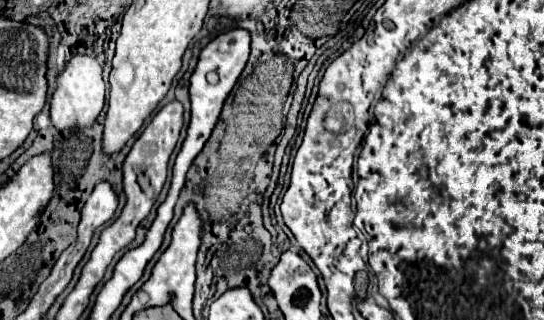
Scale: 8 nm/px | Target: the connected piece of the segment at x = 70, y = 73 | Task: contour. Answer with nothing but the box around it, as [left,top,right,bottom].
[51,55,105,129]

